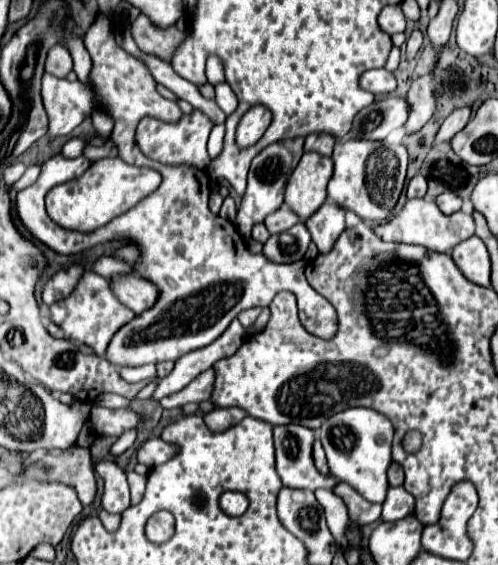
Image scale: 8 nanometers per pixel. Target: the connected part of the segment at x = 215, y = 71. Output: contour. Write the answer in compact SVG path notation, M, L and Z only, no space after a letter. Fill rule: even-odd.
M209 55L207 57L207 79L211 85L217 85L217 83L225 83L225 73L223 73L223 61L215 55Z

